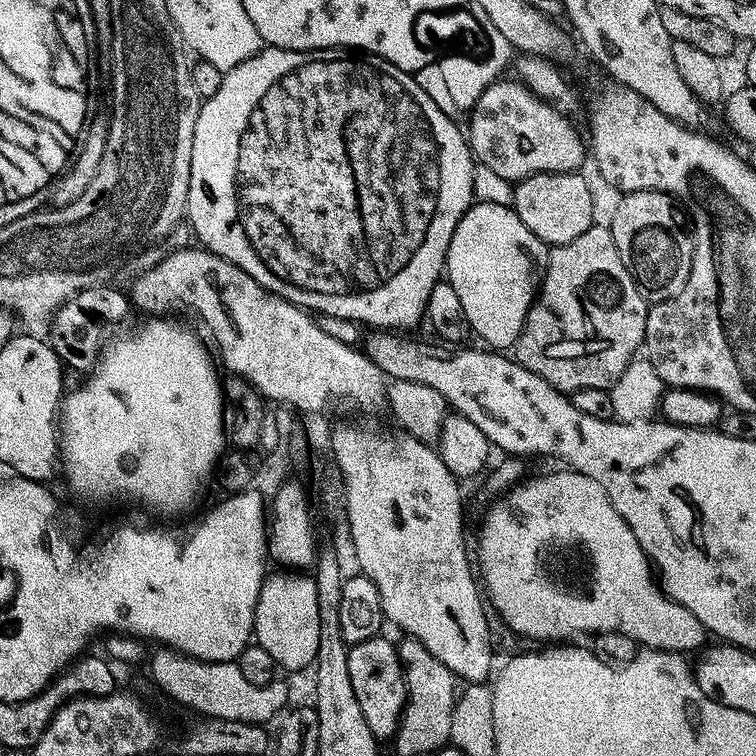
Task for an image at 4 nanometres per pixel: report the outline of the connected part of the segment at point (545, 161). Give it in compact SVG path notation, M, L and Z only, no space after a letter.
M509 78L497 79L489 86L482 98L478 98L475 108L471 109L472 121L466 124L466 139L472 149L473 157L483 167L494 170L494 174L502 174L502 178L513 182L525 180L528 176L543 172L580 172L586 160L586 144L580 141L576 128L567 120L561 109L540 100L530 89Z

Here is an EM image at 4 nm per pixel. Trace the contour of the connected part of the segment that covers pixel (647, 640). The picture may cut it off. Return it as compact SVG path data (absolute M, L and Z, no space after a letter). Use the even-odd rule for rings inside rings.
M560 470L564 472L548 472L545 476L536 476L525 479L514 488L509 488L503 498L492 502L488 508L488 513L484 516L484 521L480 524L480 568L478 564L478 576L482 581L483 591L486 593L486 600L489 605L496 607L496 612L517 632L520 636L529 636L532 640L552 640L548 642L568 642L571 636L580 636L583 632L592 632L599 634L601 632L621 632L630 639L635 640L637 645L646 648L661 648L667 652L678 652L681 654L695 653L697 650L705 647L706 633L702 622L686 610L686 606L675 604L671 598L664 595L659 583L654 579L654 569L648 556L638 546L638 538L634 538L634 530L626 526L622 514L614 510L610 498L590 478L581 472L571 470Z

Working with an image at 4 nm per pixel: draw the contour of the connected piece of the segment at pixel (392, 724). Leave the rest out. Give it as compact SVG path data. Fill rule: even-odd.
M378 635L373 640L351 645L348 650L350 686L354 686L354 698L358 698L362 718L366 718L366 726L370 726L378 742L391 741L395 737L396 730L400 727L400 716L404 713L404 701L408 699L408 686L404 683L404 665L400 662L397 645L384 639L383 635Z

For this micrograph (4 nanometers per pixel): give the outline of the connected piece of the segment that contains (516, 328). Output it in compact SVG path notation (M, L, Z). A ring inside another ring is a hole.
M476 202L458 222L448 247L446 280L454 286L458 299L462 301L469 329L475 335L477 332L489 349L511 349L520 337L526 314L532 308L532 301L536 299L540 281L544 279L548 254L549 249L524 225L522 218L518 218L515 208L509 205Z

